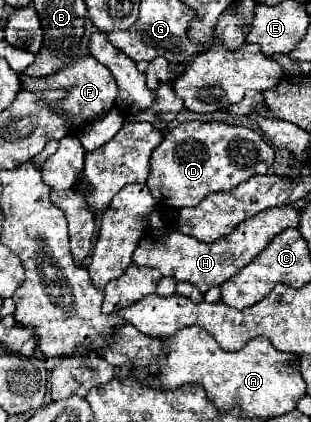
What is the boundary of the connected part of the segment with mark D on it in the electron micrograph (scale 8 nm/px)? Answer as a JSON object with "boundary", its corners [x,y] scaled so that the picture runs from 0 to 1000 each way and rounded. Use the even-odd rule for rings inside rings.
{"boundary":[[[582,291],[531,315],[518,344],[486,367],[486,410],[473,443],[505,486],[582,495],[640,486],[666,462],[743,453],[814,415],[859,410],[878,391],[878,348],[820,310],[730,291]]]}

